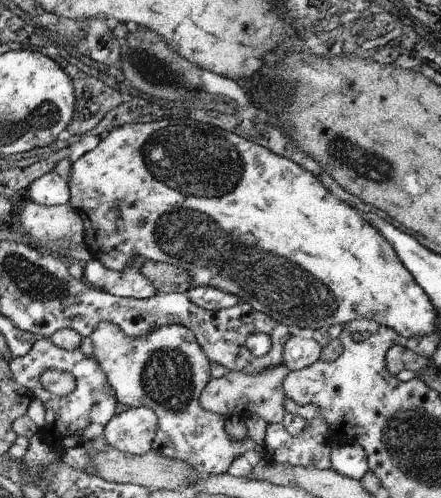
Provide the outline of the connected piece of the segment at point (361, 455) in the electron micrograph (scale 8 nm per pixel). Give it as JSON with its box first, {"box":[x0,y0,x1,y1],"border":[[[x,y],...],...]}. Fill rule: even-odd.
{"box":[331,444,369,482],"border":[[[355,444],[333,446],[331,448],[331,470],[359,482],[363,478],[363,474],[369,472],[365,450]]]}

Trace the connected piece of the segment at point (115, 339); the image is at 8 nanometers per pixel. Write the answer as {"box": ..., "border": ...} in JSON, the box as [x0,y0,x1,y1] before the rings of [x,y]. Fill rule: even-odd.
{"box":[89,322,265,476],"border":[[[99,322],[93,332],[89,334],[91,346],[93,346],[93,356],[97,358],[101,370],[109,376],[109,384],[115,390],[115,398],[119,402],[119,406],[129,406],[129,408],[151,408],[157,414],[157,422],[159,422],[159,430],[157,436],[153,440],[151,450],[155,450],[157,454],[163,454],[167,458],[173,460],[183,460],[187,462],[187,466],[195,468],[195,472],[199,476],[221,476],[227,472],[229,464],[233,460],[239,460],[239,456],[243,456],[245,452],[257,454],[259,458],[265,454],[263,446],[253,444],[253,440],[249,436],[245,436],[243,440],[233,440],[225,430],[223,430],[223,416],[213,414],[203,410],[203,406],[199,404],[199,396],[201,392],[207,388],[207,384],[211,382],[209,376],[209,358],[203,352],[203,348],[197,344],[195,334],[179,324],[169,324],[169,326],[159,326],[153,332],[149,332],[147,336],[141,338],[131,338],[127,336],[121,328],[117,328],[111,322]]]}

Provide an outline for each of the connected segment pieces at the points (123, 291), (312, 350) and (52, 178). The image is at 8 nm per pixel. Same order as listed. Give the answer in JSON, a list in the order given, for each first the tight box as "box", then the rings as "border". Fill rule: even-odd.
[{"box":[85,258,157,300],"border":[[[137,258],[135,262],[129,264],[129,268],[121,272],[113,272],[105,268],[101,262],[91,260],[85,268],[85,282],[97,290],[103,290],[111,296],[119,298],[135,298],[135,300],[147,300],[157,294],[153,284],[141,274],[141,268],[147,260]]]},{"box":[283,338,321,372],"border":[[[289,338],[283,346],[283,366],[287,366],[289,372],[299,372],[303,368],[309,368],[313,362],[321,358],[319,344],[303,338]]]},{"box":[27,172,71,206],"border":[[[47,172],[27,188],[29,202],[39,206],[67,206],[71,198],[69,184],[55,172]]]}]

